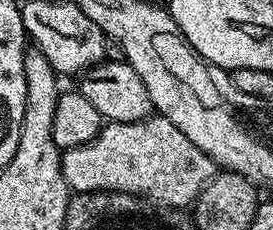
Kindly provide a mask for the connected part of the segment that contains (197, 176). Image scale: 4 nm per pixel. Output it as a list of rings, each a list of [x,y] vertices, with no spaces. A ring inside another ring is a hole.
[[[153,114],[138,122],[105,123],[93,140],[82,146],[67,149],[60,157],[62,174],[73,193],[88,191],[122,191],[141,196],[145,201],[153,200],[156,204],[164,204],[165,209],[185,208],[196,203],[196,196],[211,182],[218,171],[214,163],[174,122],[164,116]]]

